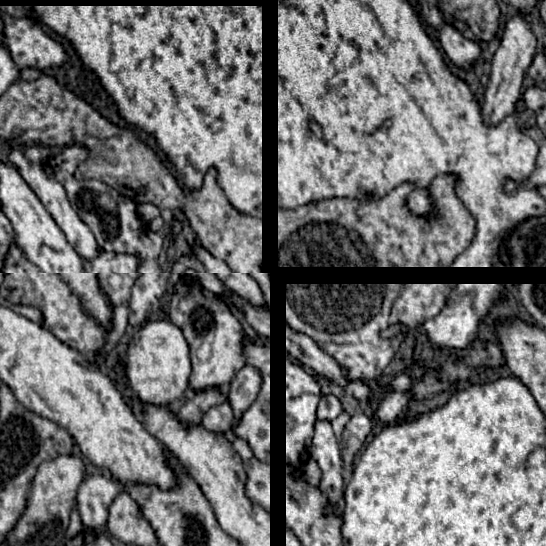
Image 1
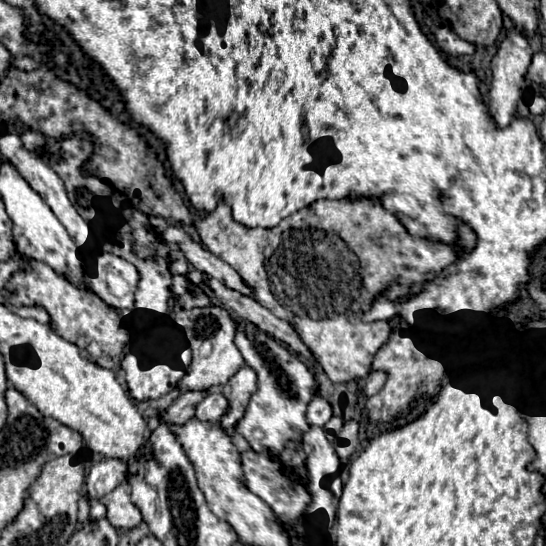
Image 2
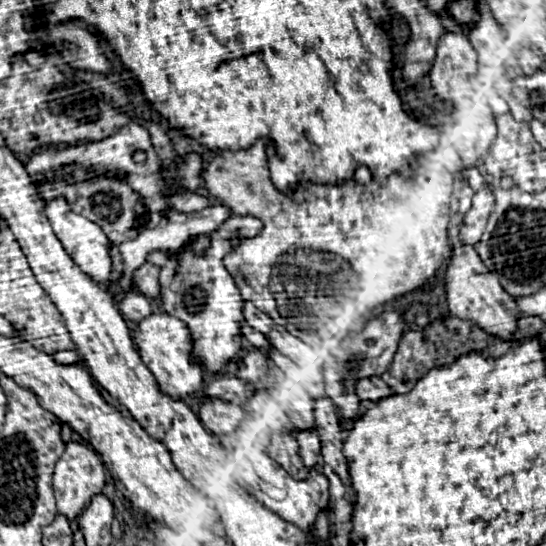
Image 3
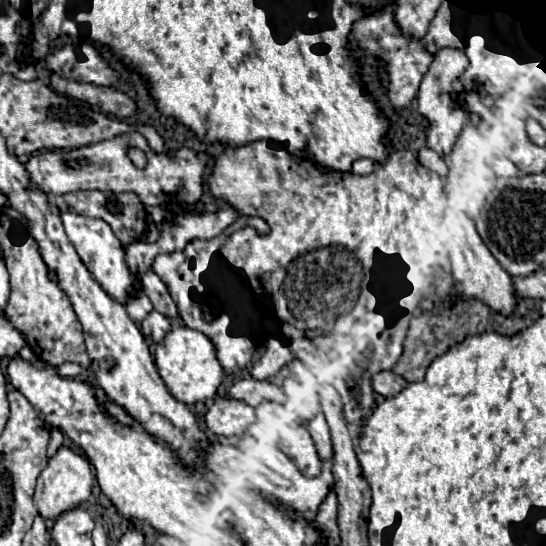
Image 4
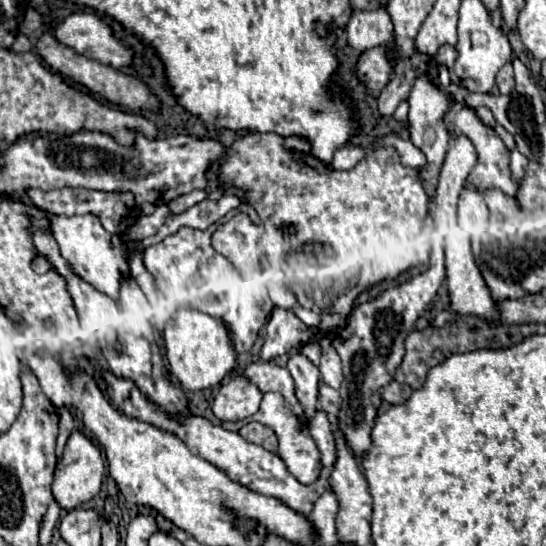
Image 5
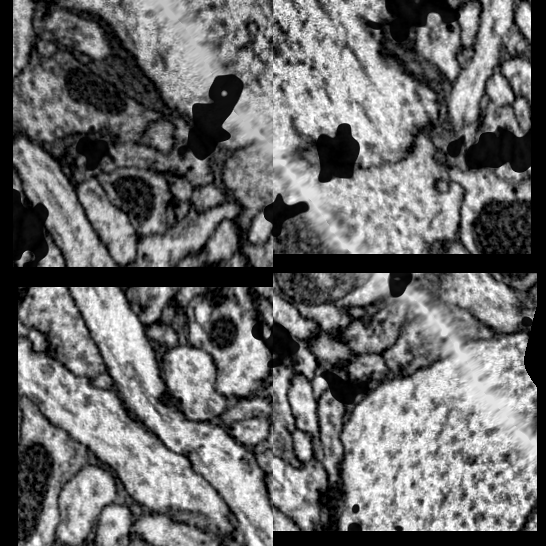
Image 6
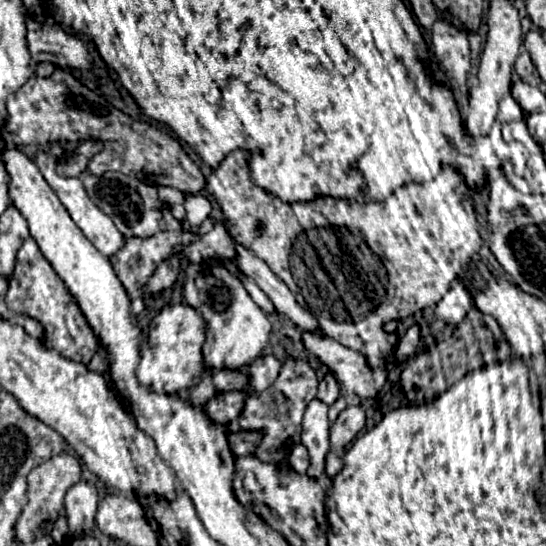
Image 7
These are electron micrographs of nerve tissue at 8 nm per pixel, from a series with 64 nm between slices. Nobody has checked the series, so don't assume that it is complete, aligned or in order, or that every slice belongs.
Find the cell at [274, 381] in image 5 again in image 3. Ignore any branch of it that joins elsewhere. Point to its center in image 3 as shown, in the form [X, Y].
[235, 389]

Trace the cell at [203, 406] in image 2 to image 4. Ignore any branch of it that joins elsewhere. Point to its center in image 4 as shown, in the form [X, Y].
[226, 418]

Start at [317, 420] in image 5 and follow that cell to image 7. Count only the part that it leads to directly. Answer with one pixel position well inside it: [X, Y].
[298, 458]

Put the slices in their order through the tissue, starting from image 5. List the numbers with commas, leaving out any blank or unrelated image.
5, 4, 3, 6, 7, 1, 2

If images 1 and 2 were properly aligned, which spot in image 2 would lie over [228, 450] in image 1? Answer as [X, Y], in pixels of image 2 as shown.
[222, 437]

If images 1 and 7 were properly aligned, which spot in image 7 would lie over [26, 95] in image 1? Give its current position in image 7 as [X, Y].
[42, 93]

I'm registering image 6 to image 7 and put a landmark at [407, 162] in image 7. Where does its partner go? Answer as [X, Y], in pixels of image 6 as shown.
[387, 141]

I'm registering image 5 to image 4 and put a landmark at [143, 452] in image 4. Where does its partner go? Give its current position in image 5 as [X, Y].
[150, 443]

